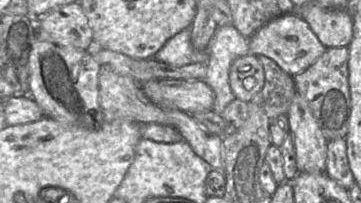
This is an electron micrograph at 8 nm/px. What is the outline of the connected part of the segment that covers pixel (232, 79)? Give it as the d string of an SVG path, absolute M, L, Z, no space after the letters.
M250 53L233 61L229 70L229 85L236 99L248 103L264 84L264 68L256 55Z

